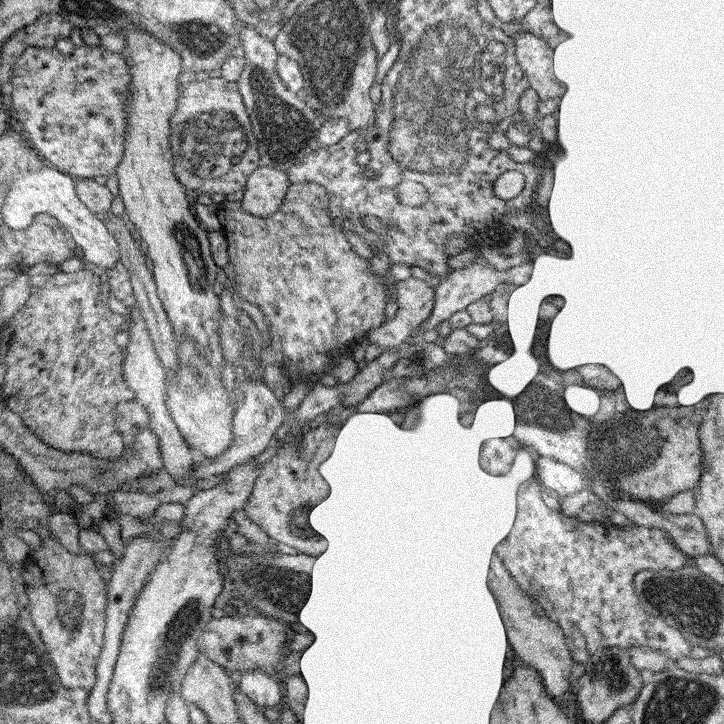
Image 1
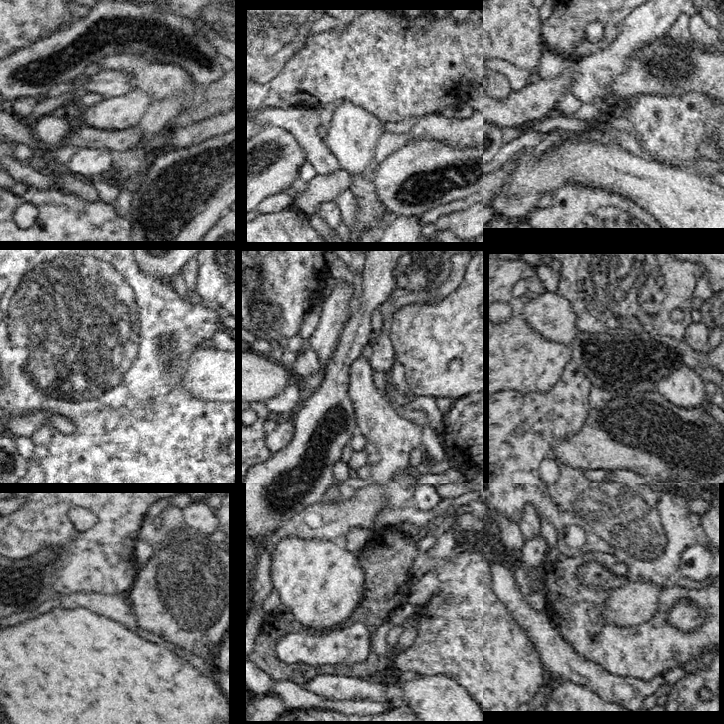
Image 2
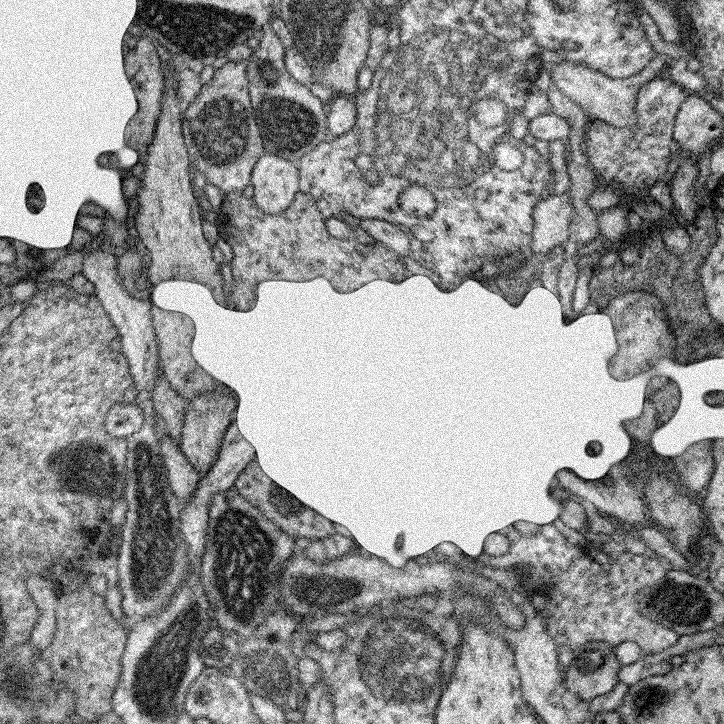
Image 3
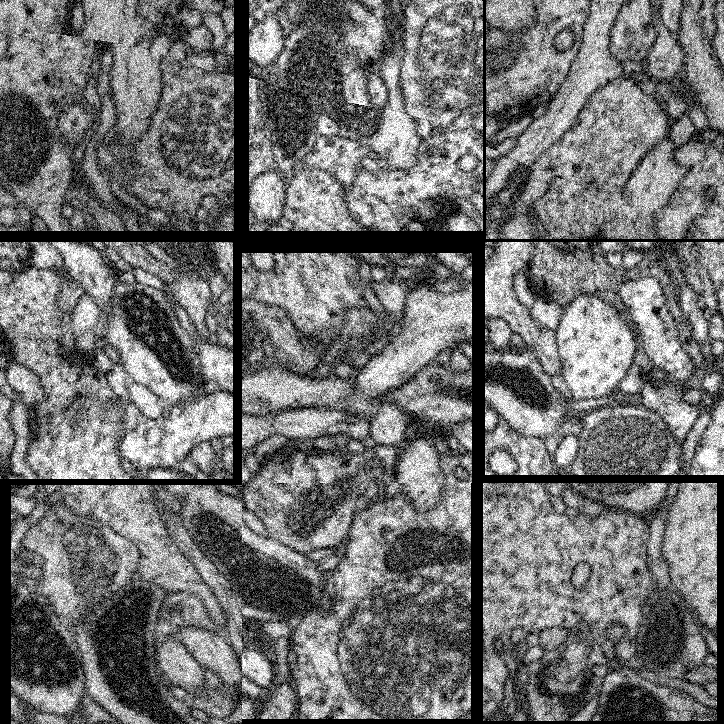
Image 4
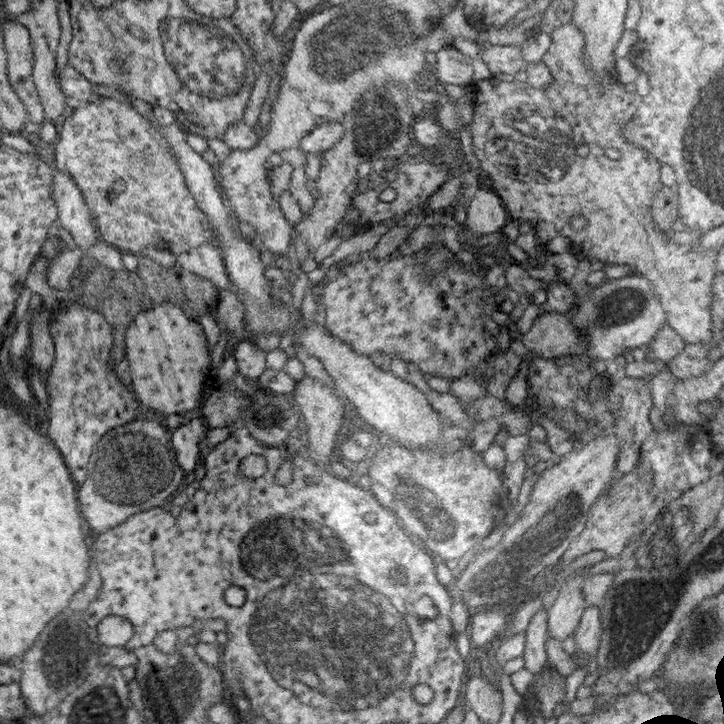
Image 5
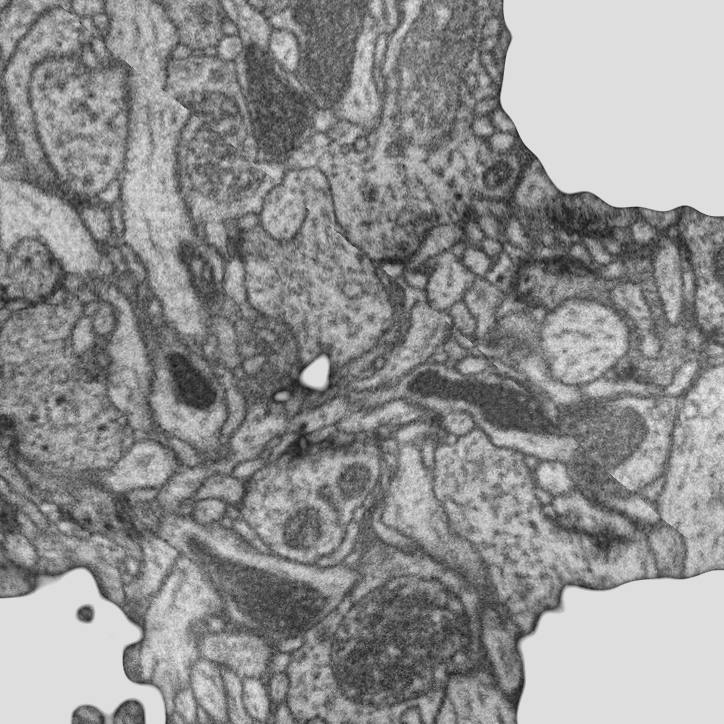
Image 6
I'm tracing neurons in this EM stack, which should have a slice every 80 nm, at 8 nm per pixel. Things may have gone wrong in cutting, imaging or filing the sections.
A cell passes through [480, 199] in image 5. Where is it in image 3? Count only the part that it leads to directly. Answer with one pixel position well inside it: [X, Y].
[276, 180]

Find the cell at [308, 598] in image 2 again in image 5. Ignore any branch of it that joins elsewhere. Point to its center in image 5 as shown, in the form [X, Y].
[170, 364]

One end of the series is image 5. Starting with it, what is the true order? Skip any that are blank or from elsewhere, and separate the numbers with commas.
5, 4, 2, 6, 1, 3

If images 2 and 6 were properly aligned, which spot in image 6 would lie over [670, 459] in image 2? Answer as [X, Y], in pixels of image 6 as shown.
[349, 35]

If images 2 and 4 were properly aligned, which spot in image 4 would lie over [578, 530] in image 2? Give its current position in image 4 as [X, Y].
[469, 89]

